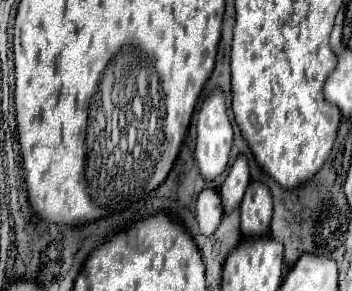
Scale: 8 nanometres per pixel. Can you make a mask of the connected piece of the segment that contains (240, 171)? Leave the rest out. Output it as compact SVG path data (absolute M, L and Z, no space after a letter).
M239 155L235 159L235 163L231 165L225 183L219 189L221 201L223 201L223 209L225 213L231 213L243 199L243 193L247 189L249 183L249 167L247 167L247 159L245 155Z

